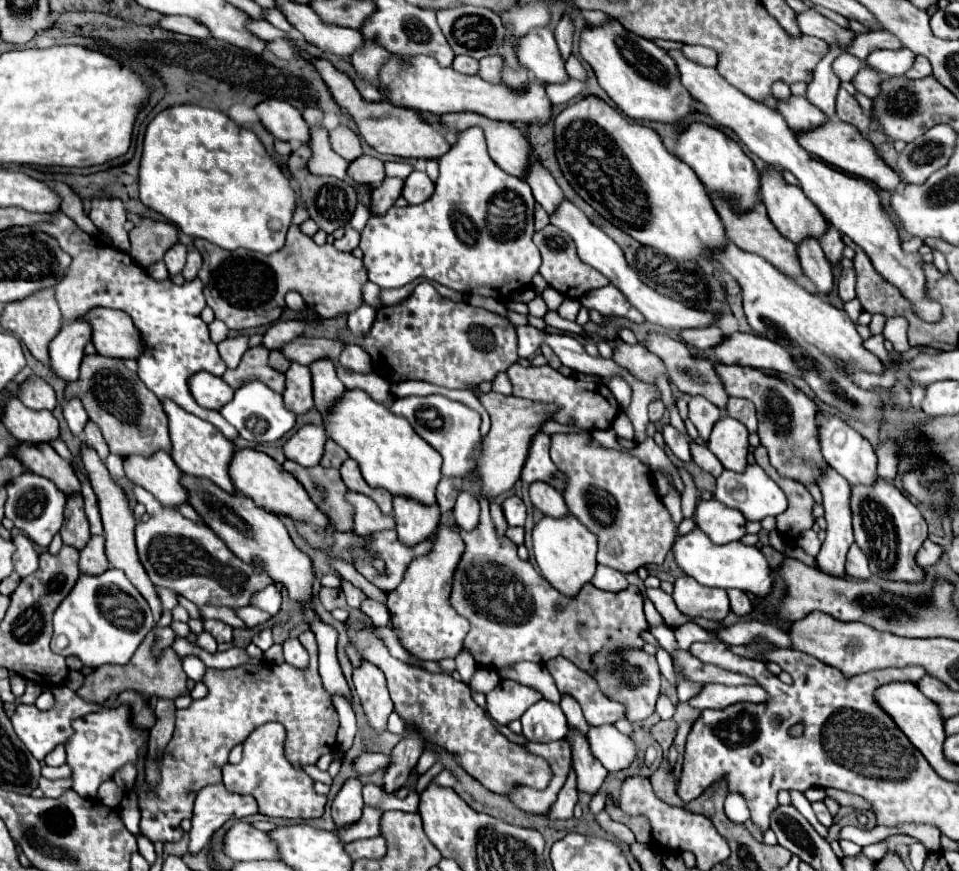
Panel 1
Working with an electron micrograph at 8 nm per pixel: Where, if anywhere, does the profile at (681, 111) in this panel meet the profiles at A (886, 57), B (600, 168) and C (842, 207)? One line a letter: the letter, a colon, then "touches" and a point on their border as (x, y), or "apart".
A: apart
B: touches (631, 118)
C: touches (678, 73)

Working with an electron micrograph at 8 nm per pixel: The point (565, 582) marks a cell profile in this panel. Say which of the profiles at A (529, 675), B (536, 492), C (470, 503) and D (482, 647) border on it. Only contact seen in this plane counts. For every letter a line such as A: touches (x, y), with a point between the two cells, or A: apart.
A: apart
B: touches (556, 517)
C: apart
D: touches (558, 590)

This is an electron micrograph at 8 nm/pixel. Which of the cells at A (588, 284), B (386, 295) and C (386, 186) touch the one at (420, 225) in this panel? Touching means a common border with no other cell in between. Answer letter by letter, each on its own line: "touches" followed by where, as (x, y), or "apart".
A: touches (538, 250)
B: touches (401, 286)
C: touches (384, 212)

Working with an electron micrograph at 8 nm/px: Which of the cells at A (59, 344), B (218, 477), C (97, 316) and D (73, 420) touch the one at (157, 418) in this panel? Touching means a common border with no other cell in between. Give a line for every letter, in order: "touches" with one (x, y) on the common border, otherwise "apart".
A: touches (78, 372)
B: touches (168, 424)
C: touches (108, 356)
D: touches (82, 404)

